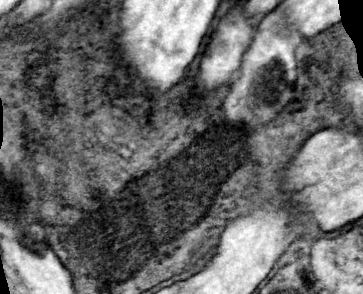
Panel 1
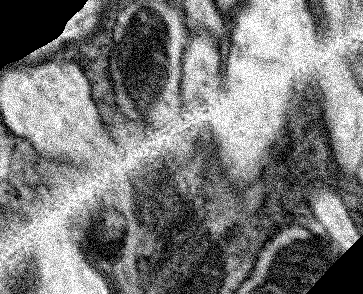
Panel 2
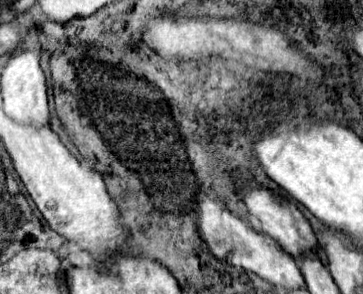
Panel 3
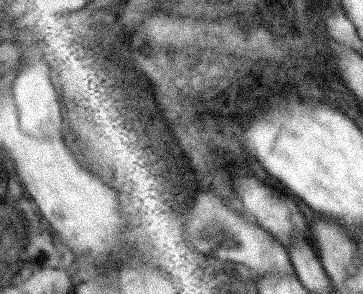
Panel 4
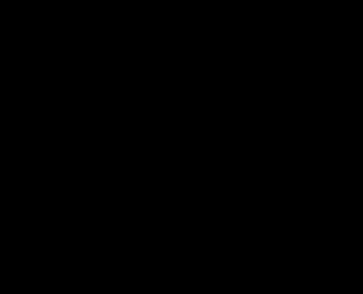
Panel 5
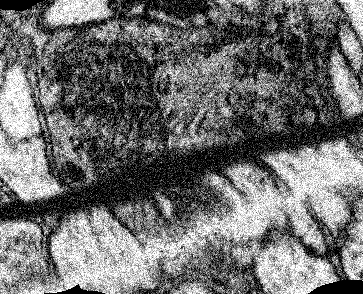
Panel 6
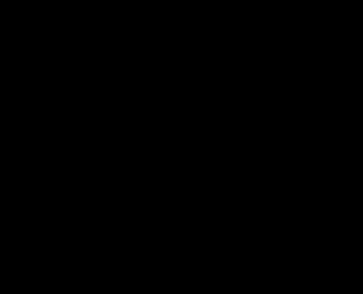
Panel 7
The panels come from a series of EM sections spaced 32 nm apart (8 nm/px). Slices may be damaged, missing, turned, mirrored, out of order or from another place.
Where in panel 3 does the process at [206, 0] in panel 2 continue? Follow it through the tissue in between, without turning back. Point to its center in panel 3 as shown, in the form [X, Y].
[321, 286]

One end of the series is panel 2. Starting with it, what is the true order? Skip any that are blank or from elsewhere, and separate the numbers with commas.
2, 6, 1, 4, 3

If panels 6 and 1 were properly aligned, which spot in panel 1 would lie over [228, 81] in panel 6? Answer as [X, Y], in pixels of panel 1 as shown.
[71, 118]

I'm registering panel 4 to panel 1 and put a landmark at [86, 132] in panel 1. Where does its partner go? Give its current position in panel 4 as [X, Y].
[214, 52]

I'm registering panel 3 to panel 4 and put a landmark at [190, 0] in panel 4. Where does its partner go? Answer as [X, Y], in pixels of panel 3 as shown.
[194, 2]

